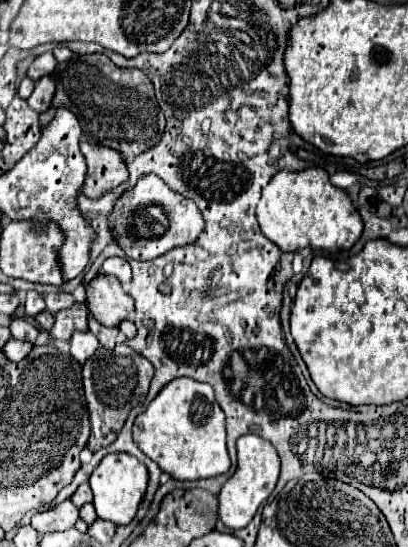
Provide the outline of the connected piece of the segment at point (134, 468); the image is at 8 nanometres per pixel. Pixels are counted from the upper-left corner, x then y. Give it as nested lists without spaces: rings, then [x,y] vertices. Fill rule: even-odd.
[[[123,452],[107,454],[89,478],[89,486],[93,490],[93,506],[97,510],[97,516],[113,524],[129,524],[147,490],[147,480],[149,480],[147,468],[135,456],[129,456]]]

